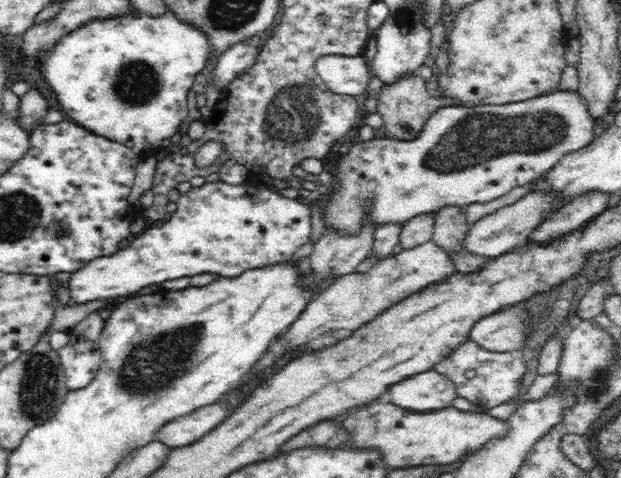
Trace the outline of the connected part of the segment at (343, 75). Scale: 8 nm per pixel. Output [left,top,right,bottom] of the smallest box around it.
[315,55,371,97]

